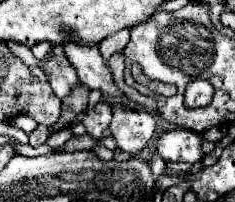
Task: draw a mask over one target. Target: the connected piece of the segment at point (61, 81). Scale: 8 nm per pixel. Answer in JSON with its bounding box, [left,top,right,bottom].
[41,46,81,100]

